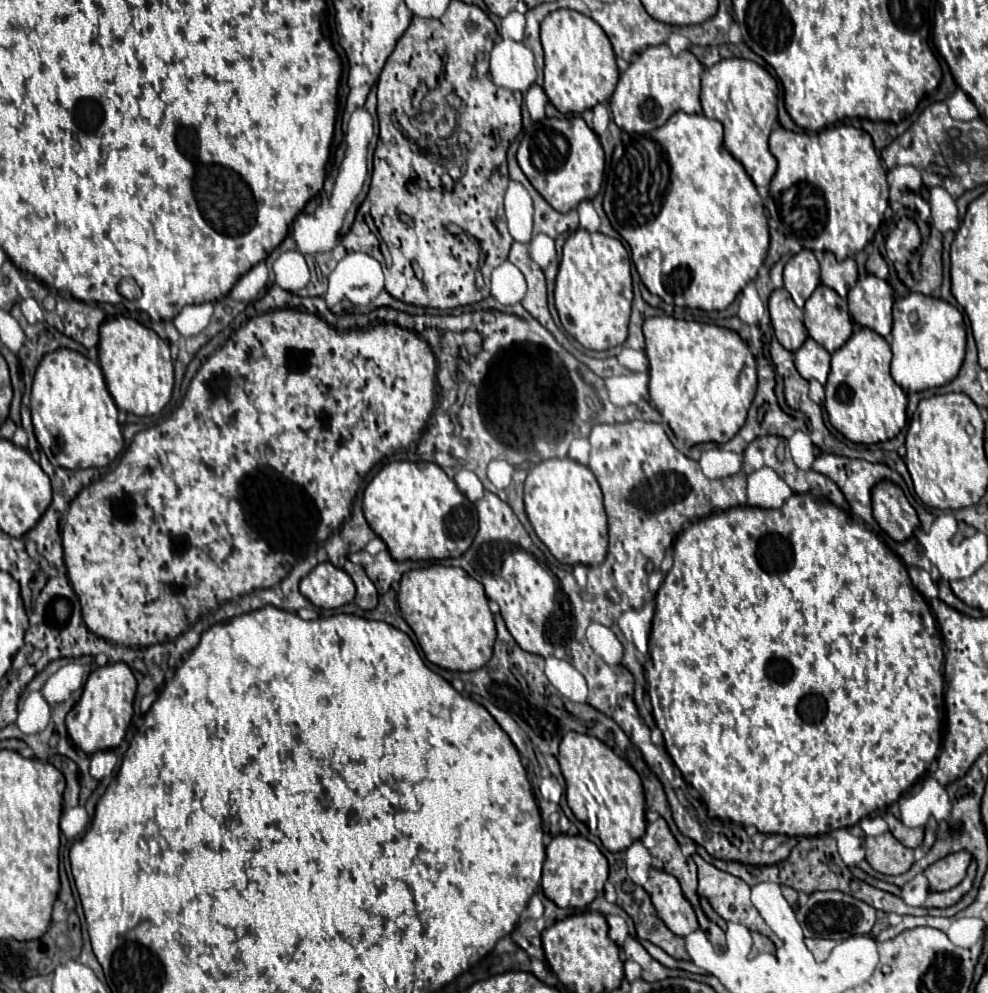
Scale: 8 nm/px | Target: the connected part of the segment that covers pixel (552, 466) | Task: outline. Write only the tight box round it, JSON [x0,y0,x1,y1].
[524,458,608,566]

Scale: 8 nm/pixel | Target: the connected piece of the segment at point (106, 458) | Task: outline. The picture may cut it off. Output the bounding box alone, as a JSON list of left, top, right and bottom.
[30,348,124,470]

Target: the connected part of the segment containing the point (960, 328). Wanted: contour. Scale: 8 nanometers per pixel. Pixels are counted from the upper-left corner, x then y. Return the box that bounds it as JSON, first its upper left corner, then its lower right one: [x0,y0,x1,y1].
[892,294,966,392]

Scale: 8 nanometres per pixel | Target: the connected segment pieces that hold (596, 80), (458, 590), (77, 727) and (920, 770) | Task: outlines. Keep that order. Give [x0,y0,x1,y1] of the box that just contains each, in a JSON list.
[[540,10,618,112],[398,564,496,672],[66,662,136,754],[645,494,944,836]]

